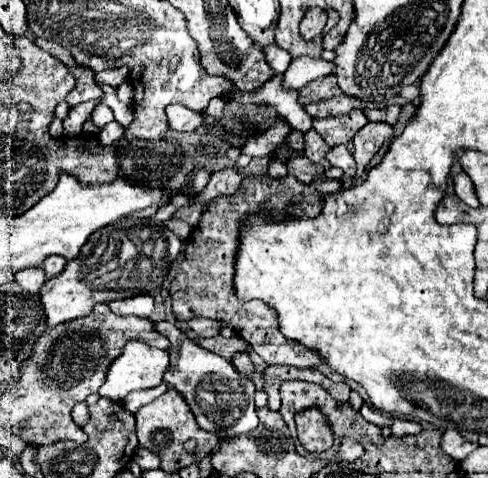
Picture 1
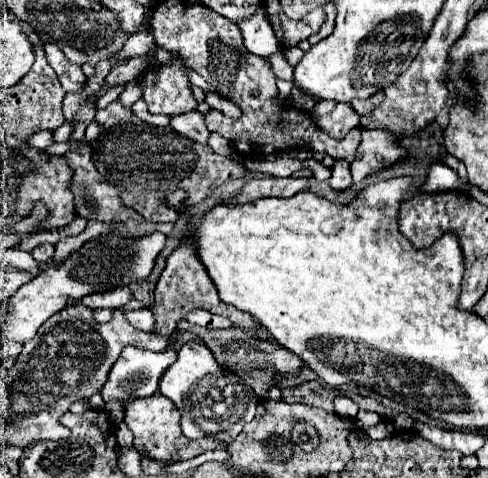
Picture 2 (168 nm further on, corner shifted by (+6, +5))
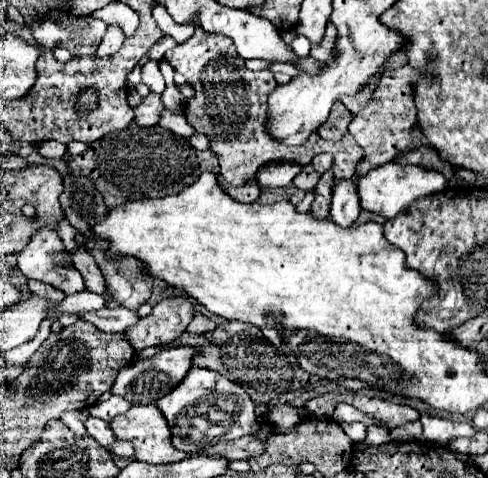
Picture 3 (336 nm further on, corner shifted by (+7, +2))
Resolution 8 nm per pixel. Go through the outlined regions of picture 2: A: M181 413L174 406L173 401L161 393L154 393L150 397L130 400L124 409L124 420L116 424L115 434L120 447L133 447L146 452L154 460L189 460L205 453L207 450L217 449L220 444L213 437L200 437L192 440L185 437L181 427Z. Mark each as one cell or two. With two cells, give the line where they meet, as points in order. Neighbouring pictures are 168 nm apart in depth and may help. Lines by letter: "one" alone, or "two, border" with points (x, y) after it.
A: two, border (124, 420), (134, 437), (132, 439), (133, 445)

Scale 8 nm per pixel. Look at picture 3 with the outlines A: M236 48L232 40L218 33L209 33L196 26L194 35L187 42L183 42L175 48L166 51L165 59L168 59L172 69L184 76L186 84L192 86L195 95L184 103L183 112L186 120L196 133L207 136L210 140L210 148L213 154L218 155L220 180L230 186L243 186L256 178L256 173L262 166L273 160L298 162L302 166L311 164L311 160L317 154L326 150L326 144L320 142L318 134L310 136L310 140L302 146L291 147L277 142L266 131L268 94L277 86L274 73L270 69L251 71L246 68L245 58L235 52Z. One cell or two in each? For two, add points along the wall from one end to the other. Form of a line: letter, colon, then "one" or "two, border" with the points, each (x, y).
A: one

